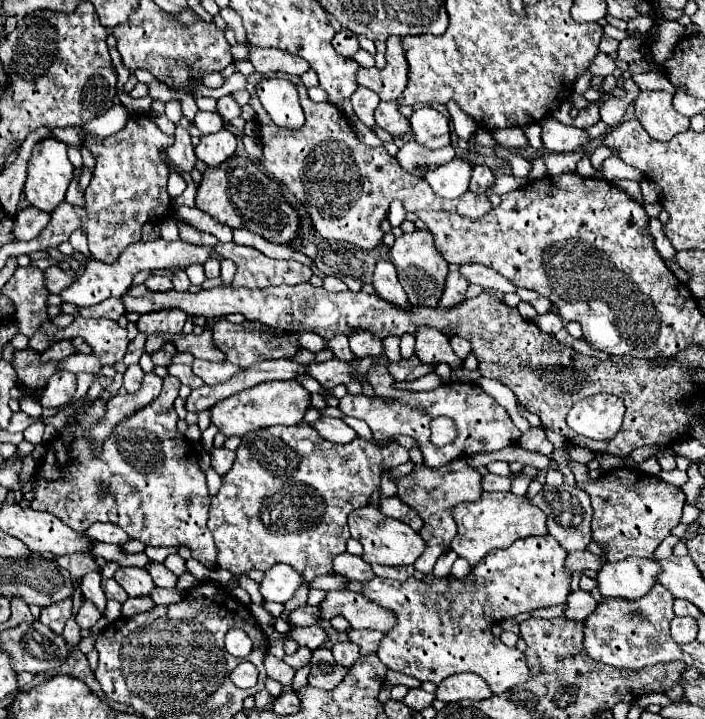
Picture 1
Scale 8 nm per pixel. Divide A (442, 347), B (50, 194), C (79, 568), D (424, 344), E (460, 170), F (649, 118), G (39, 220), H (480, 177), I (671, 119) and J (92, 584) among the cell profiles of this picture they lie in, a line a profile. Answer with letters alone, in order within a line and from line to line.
A D
B
C
E
F I
G
H
J

